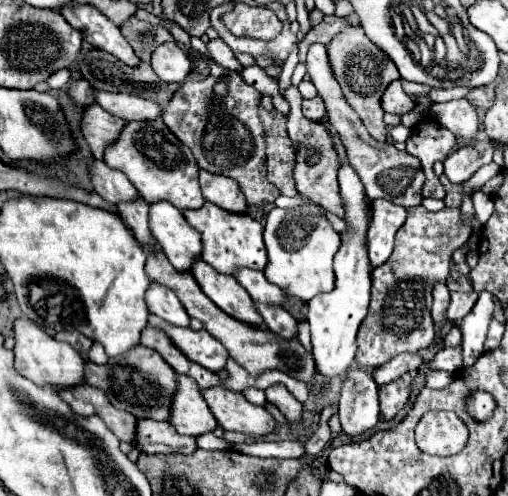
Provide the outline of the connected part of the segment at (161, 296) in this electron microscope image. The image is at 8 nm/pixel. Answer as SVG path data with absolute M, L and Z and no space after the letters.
M150 282L148 290L146 290L146 304L148 310L156 316L160 316L162 320L174 324L174 326L188 326L190 316L186 314L184 306L180 304L178 296L174 294L174 290L170 290L164 284L158 282Z

